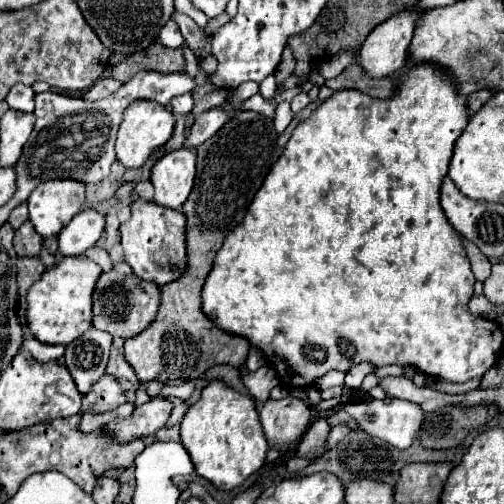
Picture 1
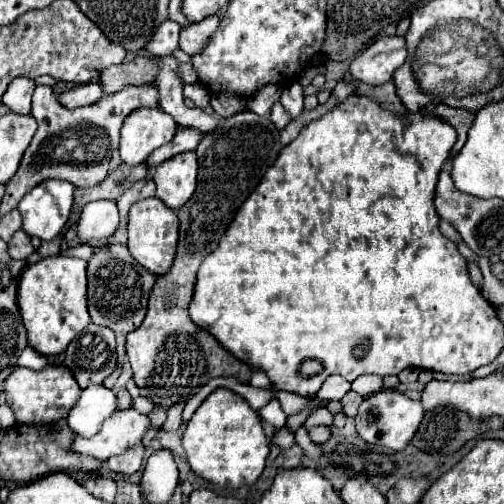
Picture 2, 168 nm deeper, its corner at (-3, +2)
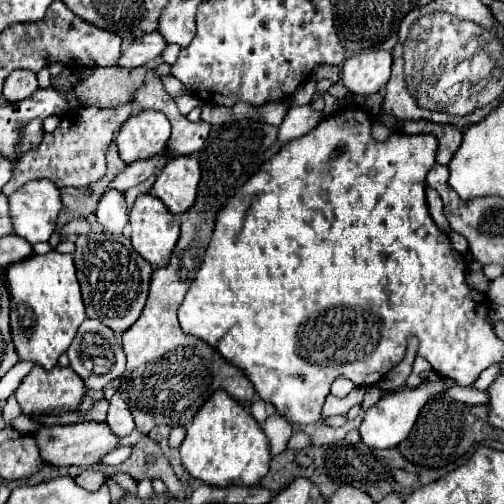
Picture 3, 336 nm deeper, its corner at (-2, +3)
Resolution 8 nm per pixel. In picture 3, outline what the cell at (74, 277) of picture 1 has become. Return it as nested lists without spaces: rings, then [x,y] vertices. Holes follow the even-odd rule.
[[[55,249],[47,255],[31,255],[29,259],[7,267],[5,283],[11,297],[11,337],[19,359],[41,365],[47,371],[53,369],[57,359],[71,345],[77,327],[87,319],[81,289],[75,277],[73,257],[57,253]]]

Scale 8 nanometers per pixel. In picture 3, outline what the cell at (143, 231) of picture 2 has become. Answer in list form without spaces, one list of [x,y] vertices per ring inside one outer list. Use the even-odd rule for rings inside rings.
[[[139,195],[131,215],[129,215],[129,223],[131,223],[131,243],[133,249],[147,259],[153,267],[165,267],[169,263],[171,251],[179,239],[179,221],[173,213],[169,213],[169,209],[165,209],[165,205],[153,197],[153,195]]]

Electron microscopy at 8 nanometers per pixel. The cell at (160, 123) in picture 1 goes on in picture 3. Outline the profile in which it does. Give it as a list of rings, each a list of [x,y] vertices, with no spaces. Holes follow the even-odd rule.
[[[141,111],[121,125],[121,131],[115,139],[119,157],[125,163],[139,159],[149,159],[165,151],[165,141],[169,141],[171,125],[163,113]]]

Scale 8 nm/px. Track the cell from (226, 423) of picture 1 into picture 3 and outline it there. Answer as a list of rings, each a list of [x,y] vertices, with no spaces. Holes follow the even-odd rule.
[[[213,393],[203,409],[193,417],[187,437],[181,443],[181,463],[187,473],[207,485],[229,487],[229,485],[257,485],[269,471],[269,441],[259,429],[251,413],[243,409],[239,401],[229,393]]]

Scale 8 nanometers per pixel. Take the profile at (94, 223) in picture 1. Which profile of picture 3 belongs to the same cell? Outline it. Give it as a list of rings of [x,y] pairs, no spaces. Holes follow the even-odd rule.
[[[109,191],[99,199],[97,221],[109,233],[123,233],[123,229],[125,229],[125,225],[129,221],[129,215],[127,215],[125,195],[121,191]]]

